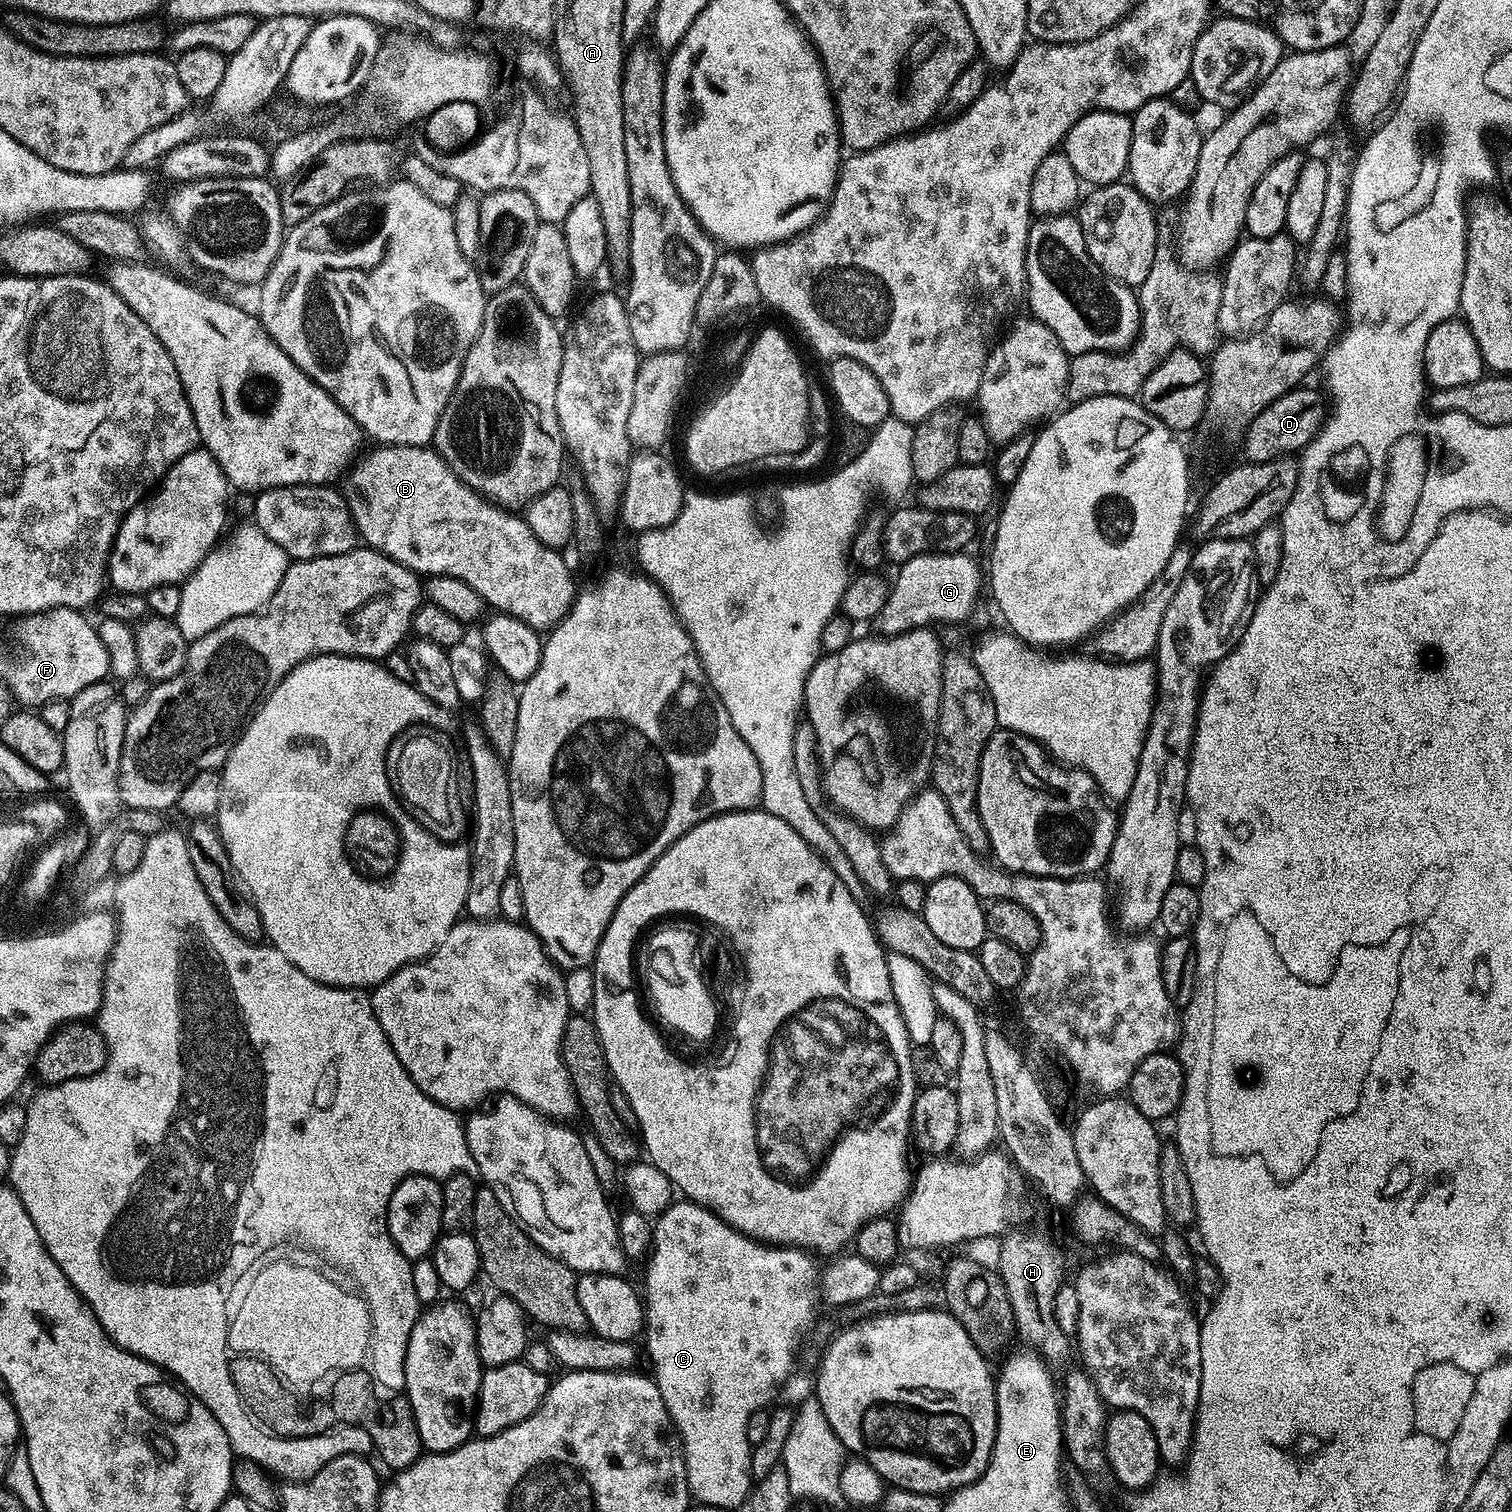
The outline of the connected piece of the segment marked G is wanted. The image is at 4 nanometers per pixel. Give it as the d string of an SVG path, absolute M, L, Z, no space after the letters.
M935 550L910 558L899 565L896 581L891 581L886 606L878 617L879 631L897 636L915 628L932 628L936 624L956 624L976 608L980 596L980 568L964 552Z

